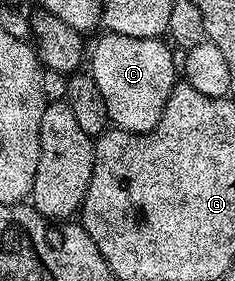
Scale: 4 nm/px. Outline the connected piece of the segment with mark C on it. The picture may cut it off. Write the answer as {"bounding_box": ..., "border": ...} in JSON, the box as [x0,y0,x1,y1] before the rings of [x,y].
{"bounding_box":[88,32,176,132],"border":[[[115,32],[102,34],[94,44],[94,49],[88,52],[88,71],[100,90],[100,98],[104,98],[107,121],[113,127],[122,128],[125,132],[151,132],[160,122],[164,114],[164,106],[172,94],[176,83],[176,60],[170,53],[171,45],[165,39],[159,38],[128,38]]]}

